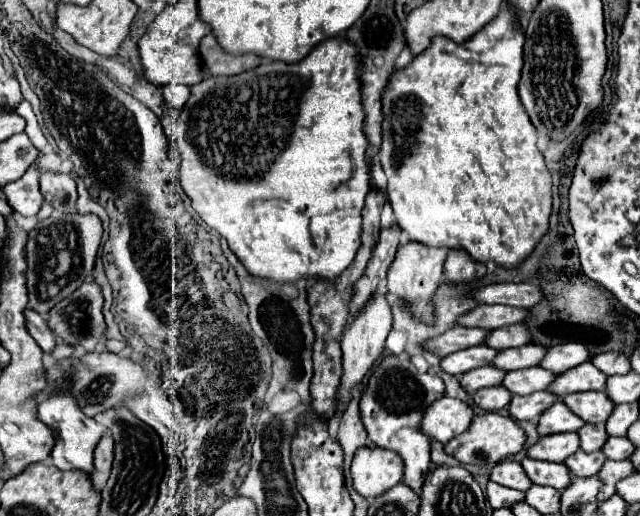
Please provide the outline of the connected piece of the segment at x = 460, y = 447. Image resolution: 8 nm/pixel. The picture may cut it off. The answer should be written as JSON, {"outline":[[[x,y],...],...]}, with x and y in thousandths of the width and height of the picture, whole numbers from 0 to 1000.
{"outline":[[[761,798],[755,806],[742,806],[736,829],[727,841],[711,845],[711,853],[705,853],[695,864],[695,876],[711,884],[720,899],[745,899],[745,903],[773,903],[783,891],[811,880],[817,872],[823,857],[823,841],[820,833],[795,806],[783,806],[777,798]]]}

